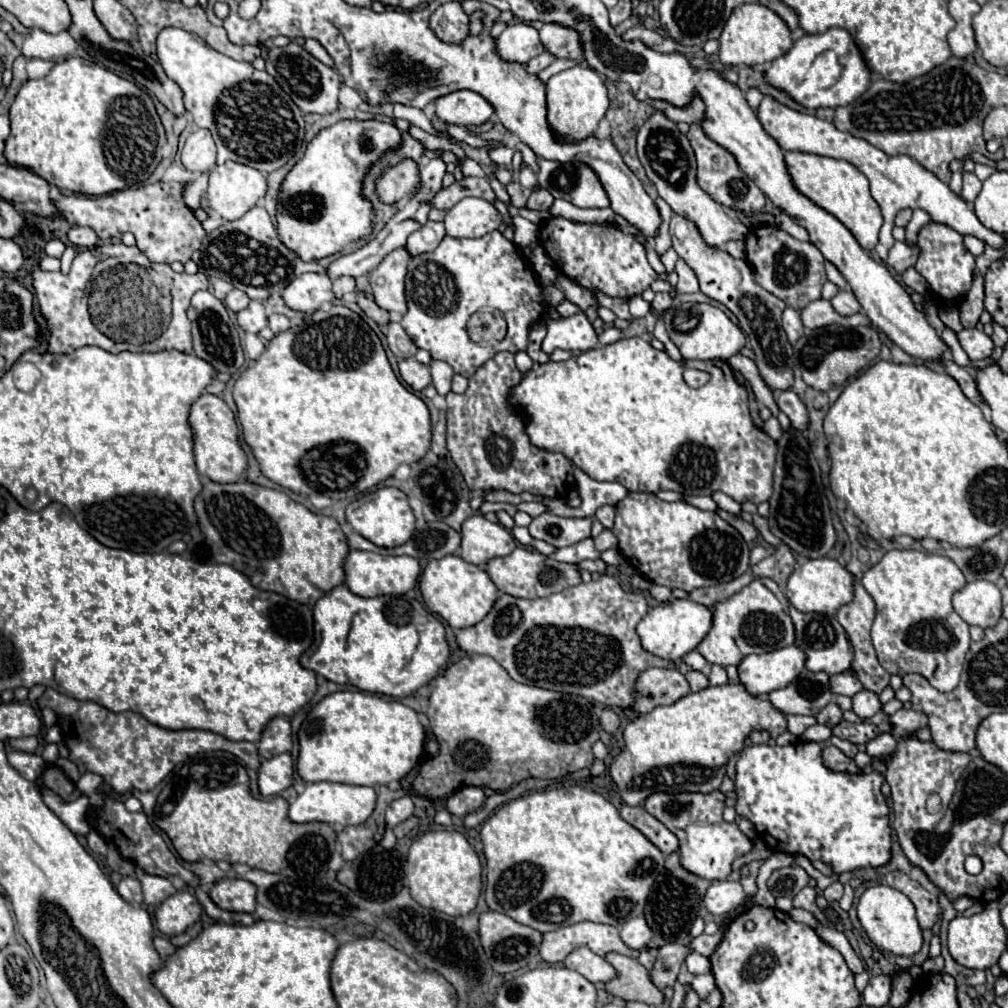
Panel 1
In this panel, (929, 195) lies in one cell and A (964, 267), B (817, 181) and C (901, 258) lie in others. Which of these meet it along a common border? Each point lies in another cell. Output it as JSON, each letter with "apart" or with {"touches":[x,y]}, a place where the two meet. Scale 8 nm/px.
{"A":{"touches":[948,226]},"B":{"touches":[860,172]},"C":{"touches":[889,250]}}

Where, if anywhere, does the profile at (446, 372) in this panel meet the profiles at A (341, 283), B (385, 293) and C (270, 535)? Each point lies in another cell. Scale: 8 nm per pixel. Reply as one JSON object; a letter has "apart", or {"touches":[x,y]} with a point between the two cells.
{"A":"apart","B":"apart","C":"apart"}

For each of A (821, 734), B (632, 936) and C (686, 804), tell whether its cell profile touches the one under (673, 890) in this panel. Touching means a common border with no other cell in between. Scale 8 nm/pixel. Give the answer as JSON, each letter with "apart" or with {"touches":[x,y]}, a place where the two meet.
{"A":"apart","B":{"touches":[652,930]},"C":{"touches":[690,871]}}

